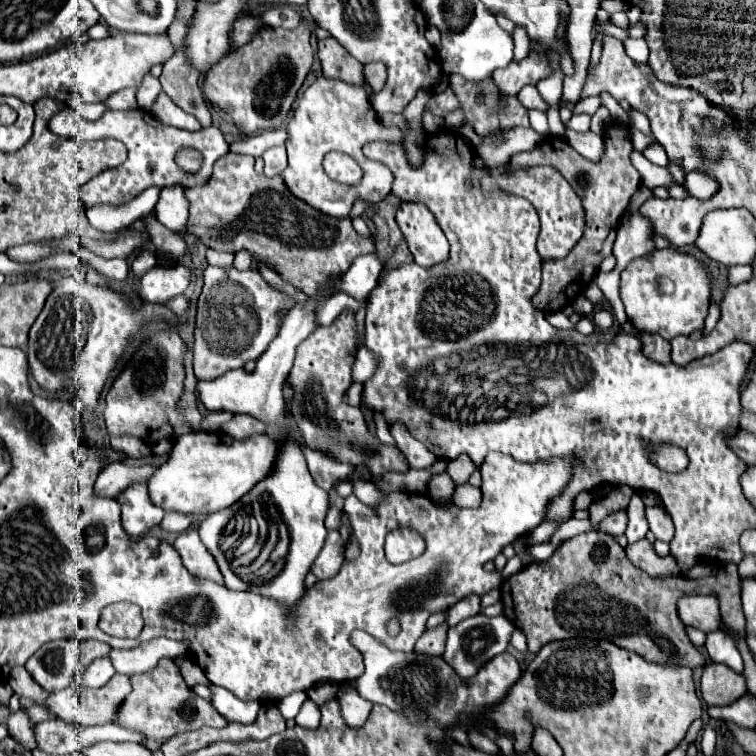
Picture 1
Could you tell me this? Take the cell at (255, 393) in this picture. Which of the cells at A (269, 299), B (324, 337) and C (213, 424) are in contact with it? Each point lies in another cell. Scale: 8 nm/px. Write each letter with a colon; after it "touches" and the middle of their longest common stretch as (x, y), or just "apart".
A: touches (273, 339)
B: touches (295, 352)
C: touches (222, 411)

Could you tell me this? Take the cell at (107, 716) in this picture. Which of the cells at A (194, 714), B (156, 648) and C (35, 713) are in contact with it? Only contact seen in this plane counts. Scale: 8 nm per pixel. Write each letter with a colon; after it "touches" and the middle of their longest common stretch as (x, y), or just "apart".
A: touches (124, 700)
B: touches (123, 674)
C: touches (50, 711)

